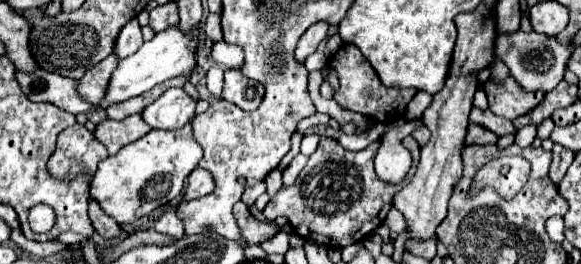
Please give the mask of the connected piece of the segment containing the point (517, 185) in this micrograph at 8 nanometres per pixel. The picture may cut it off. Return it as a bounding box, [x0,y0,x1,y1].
[470,156,530,200]

